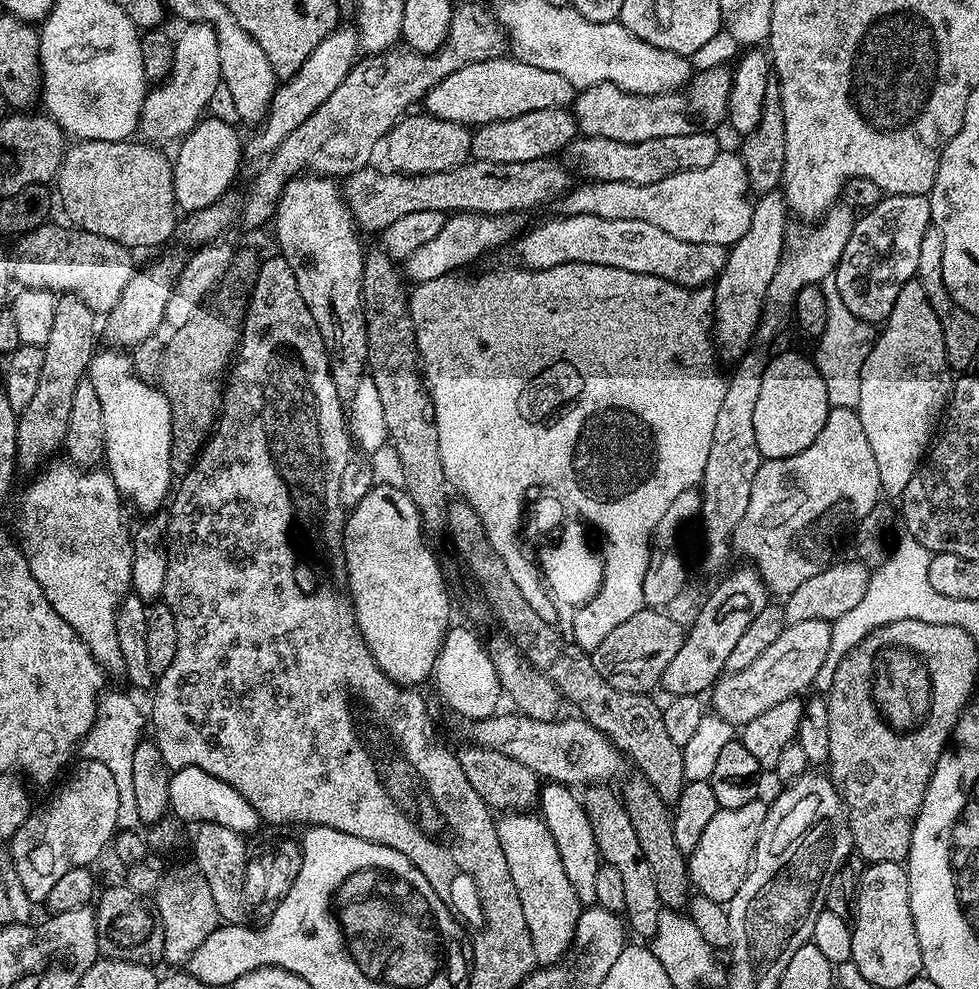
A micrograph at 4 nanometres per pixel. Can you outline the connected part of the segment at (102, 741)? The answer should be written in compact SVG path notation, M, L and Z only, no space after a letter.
M109 691L103 695L103 698L97 703L97 720L92 724L92 728L81 741L80 752L85 755L85 759L96 760L102 762L104 766L109 767L110 772L114 777L114 782L117 783L118 789L118 822L119 829L137 829L141 823L138 818L138 802L135 801L134 789L134 753L137 746L143 739L144 724L146 728L146 718L142 716L141 710L132 703L131 698L120 692Z

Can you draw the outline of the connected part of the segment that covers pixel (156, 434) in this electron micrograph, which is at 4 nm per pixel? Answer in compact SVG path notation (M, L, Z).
M120 350L97 351L88 367L87 379L94 382L94 390L98 390L98 399L102 401L102 422L106 422L104 458L114 486L142 514L159 513L174 488L170 402L159 387L138 378L131 355Z

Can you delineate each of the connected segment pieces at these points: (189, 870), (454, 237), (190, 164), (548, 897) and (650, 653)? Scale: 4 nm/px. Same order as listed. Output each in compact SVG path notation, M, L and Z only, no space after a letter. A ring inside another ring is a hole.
M195 863L180 864L164 876L160 884L160 893L154 896L156 911L164 927L164 960L167 963L184 966L188 960L210 938L215 928L221 927L220 911L210 892L208 877Z
M523 211L503 212L498 216L486 216L482 212L453 212L434 238L415 248L406 257L402 264L403 275L413 285L418 285L455 273L460 270L456 268L466 267L471 260L478 259L491 248L500 248L507 240L515 241L525 231L524 217Z
M208 114L192 127L192 131L179 141L174 163L172 181L176 203L185 213L196 212L216 203L225 195L236 176L236 165L242 160L242 140L236 133L236 124L227 124L216 116Z
M510 812L496 820L496 833L510 866L510 878L514 878L514 890L518 890L518 902L522 902L522 914L526 914L532 945L540 946L540 940L552 936L575 936L582 905L574 894L572 880L562 870L558 848L543 819L528 812ZM560 930L568 930L569 934L560 934Z
M647 606L640 609L634 618L626 618L598 646L590 655L598 674L614 686L614 690L623 692L639 692L641 694L651 693L660 683L666 666L670 666L674 654L682 650L686 635L685 625L680 625L669 613L664 610L657 610Z

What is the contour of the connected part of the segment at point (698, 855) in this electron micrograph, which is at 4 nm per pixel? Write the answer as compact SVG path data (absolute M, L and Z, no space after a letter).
M757 798L737 808L721 808L710 818L706 830L702 830L702 838L698 838L698 846L687 857L686 867L691 887L704 899L732 900L748 877L768 813L768 804L762 800Z

